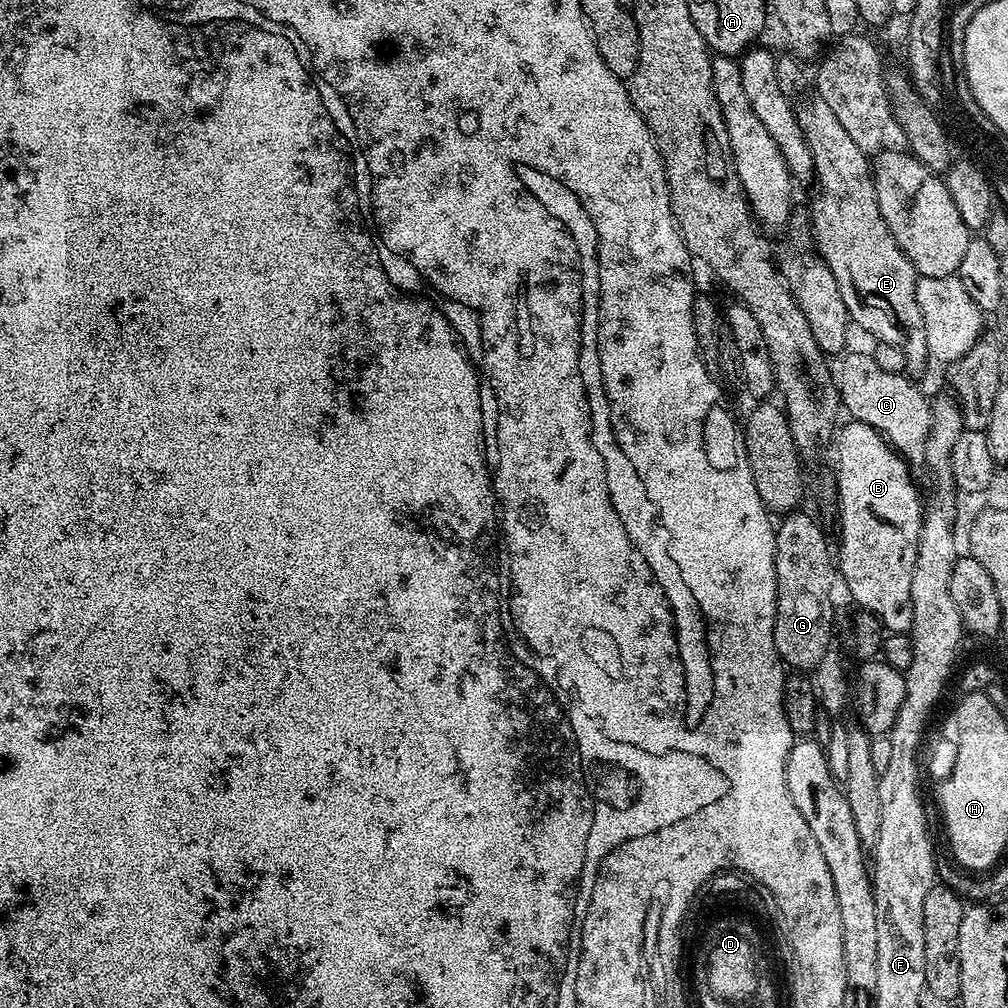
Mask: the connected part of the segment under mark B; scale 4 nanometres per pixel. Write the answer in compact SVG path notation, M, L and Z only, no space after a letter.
M849 419L848 425L841 427L838 432L836 444L836 480L834 487L838 497L838 509L840 508L840 548L838 544L838 572L842 577L842 584L848 587L848 592L857 600L859 607L863 611L874 614L880 620L881 625L889 633L903 632L911 633L912 623L914 622L914 610L910 602L910 574L914 570L916 561L916 551L918 550L918 538L920 537L920 525L924 522L924 513L922 511L922 500L920 504L920 492L916 489L916 484L912 481L912 472L910 464L905 460L895 448L876 429L863 424L861 421Z

